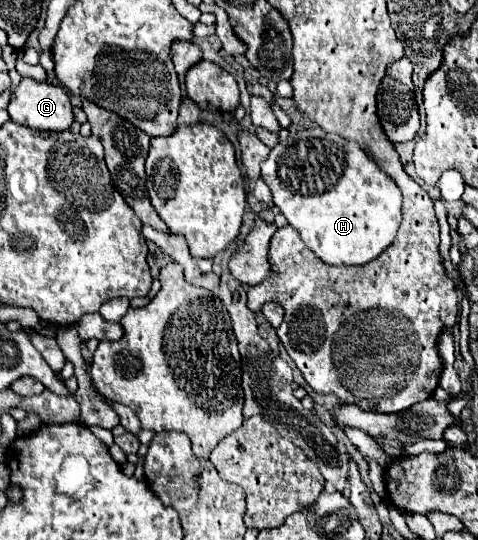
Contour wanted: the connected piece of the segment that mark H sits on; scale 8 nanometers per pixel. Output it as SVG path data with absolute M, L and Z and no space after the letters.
M276 96L276 102L292 118L292 126L290 136L278 142L262 164L262 180L274 196L274 204L322 262L332 266L372 262L392 244L398 232L402 210L398 186L356 142L324 132L304 118L292 106L292 100Z

